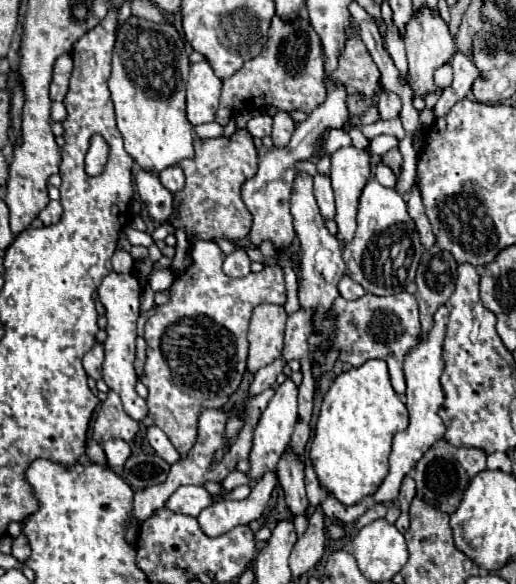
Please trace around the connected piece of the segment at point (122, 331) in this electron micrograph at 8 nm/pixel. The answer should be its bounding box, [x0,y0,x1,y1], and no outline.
[99,272,147,420]

